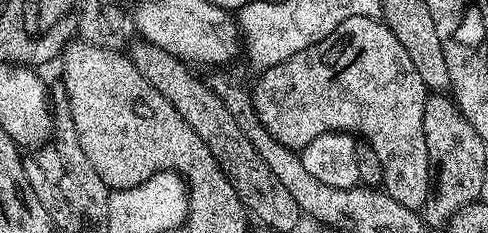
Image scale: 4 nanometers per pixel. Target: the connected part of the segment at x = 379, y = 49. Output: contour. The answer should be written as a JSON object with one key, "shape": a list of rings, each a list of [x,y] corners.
{"shape":[[[372,16],[347,18],[339,22],[327,38],[315,42],[315,46],[291,54],[291,58],[264,69],[258,76],[261,77],[257,85],[251,88],[253,110],[271,138],[287,148],[300,150],[324,132],[356,134],[373,147],[375,154],[379,154],[379,162],[383,162],[384,192],[395,198],[399,206],[424,209],[431,187],[427,138],[423,138],[423,106],[427,89],[399,38],[395,38],[380,19]]]}

